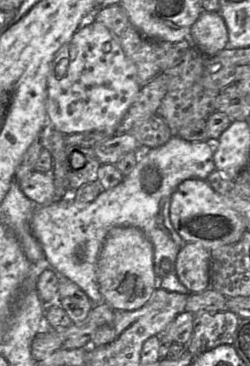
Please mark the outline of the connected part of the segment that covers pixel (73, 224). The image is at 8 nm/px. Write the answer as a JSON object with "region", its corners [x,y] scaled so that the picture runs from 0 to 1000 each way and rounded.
{"region":[[[696,366],[640,402],[568,404],[564,429],[532,464],[468,508],[404,522],[372,549],[304,552],[280,533],[152,563],[132,579],[124,623],[164,669],[180,724],[312,779],[368,828],[420,828],[384,749],[416,656],[460,620],[536,620],[604,661],[616,743],[620,751],[640,749],[644,713],[664,705],[700,719],[712,689],[740,667],[680,604],[684,533],[736,492],[824,492],[864,462],[852,423],[856,391],[756,388]]]}

